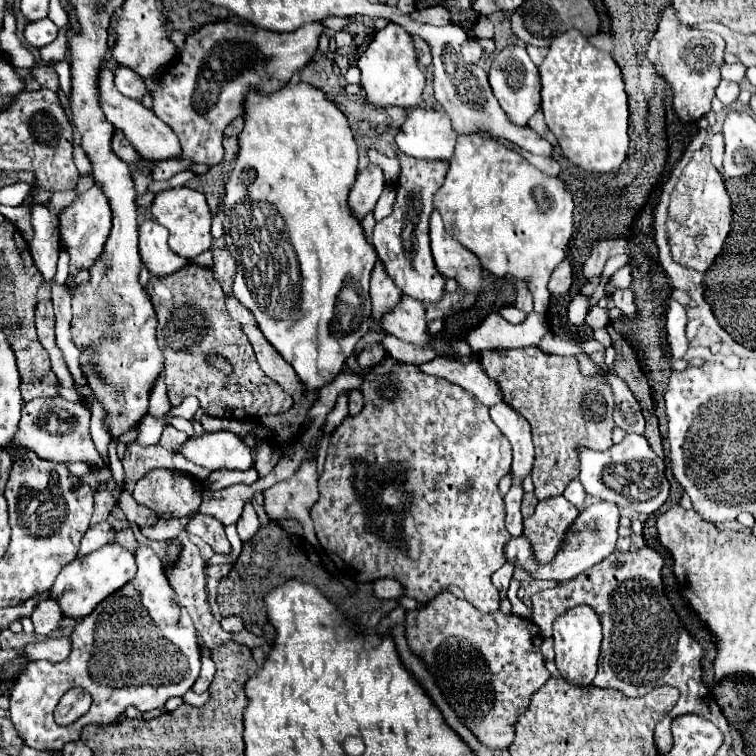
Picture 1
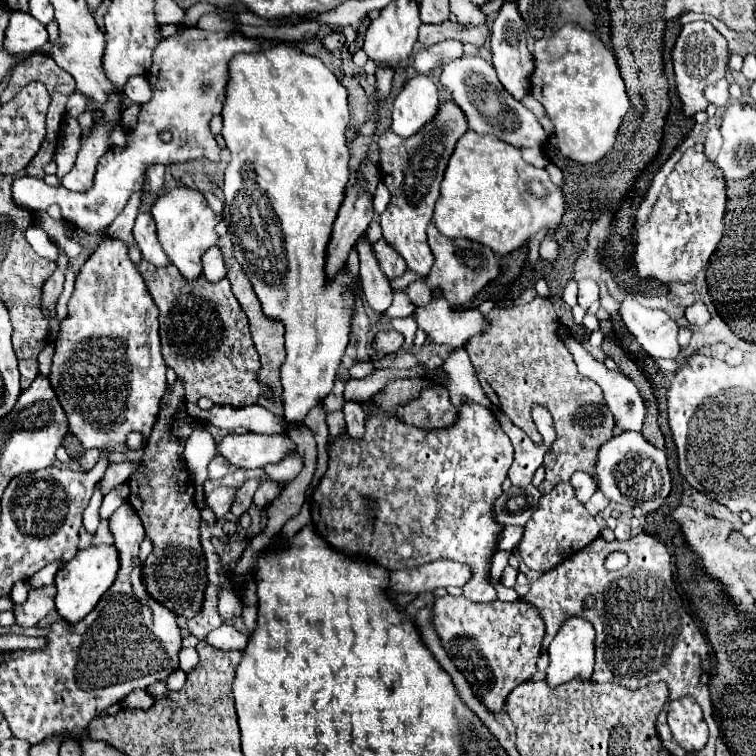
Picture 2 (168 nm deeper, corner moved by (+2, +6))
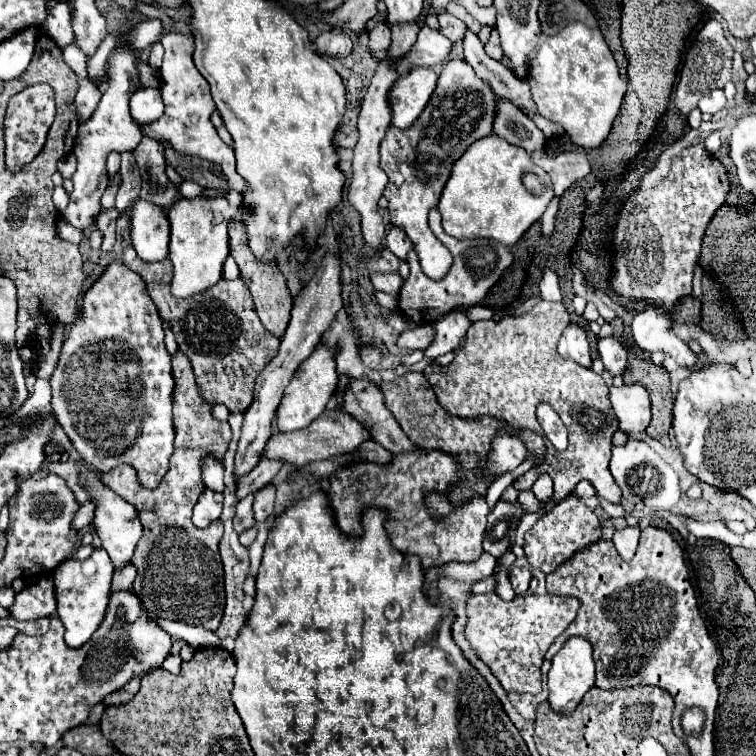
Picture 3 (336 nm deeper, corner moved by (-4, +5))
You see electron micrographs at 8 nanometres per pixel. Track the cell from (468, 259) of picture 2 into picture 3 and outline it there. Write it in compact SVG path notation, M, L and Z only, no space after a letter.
M436 208L430 212L430 228L438 236L438 240L452 252L454 264L452 264L450 272L442 280L430 280L422 271L417 254L412 248L406 259L410 273L408 280L404 280L404 284L402 284L398 304L400 304L400 310L418 326L432 324L442 314L446 314L450 310L470 308L470 304L474 306L476 302L480 302L488 294L488 290L498 282L502 272L514 260L512 252L506 246L502 246L500 242L496 242L496 240L486 240L486 238L456 240L452 236L446 236L444 230L442 230L442 224L440 224L440 212Z

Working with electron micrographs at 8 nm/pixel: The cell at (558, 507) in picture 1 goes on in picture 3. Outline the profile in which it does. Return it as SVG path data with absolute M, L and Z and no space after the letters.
M576 494L566 496L562 502L558 502L552 510L548 510L536 524L526 532L524 552L532 568L538 568L546 574L554 572L562 562L566 562L572 554L578 550L598 542L602 538L602 524L598 516L584 504L582 498Z

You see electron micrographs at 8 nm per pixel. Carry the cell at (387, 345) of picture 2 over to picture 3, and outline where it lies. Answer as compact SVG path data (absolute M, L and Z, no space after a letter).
M418 326L414 330L404 330L398 340L396 346L402 350L416 350L416 348L428 348L428 344L434 338L434 330L432 326Z

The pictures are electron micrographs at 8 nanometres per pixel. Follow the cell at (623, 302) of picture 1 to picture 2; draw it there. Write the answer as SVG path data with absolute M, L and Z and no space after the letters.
M626 299L620 307L620 315L628 331L640 343L640 347L654 357L676 359L680 345L676 341L678 325L670 319L652 319L648 309L640 307L638 301Z

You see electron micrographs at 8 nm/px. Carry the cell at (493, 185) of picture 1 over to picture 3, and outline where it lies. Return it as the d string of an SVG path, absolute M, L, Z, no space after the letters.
M490 134L474 142L474 146L456 160L452 176L440 196L438 210L446 234L458 240L492 238L510 248L542 218L554 196L550 176L530 162L526 150Z

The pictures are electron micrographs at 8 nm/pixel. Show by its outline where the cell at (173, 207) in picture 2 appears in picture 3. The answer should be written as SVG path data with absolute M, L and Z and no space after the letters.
M194 198L178 200L168 210L170 220L170 254L174 264L172 294L188 298L214 286L222 276L222 264L228 256L228 224L234 218L234 208L226 198Z

